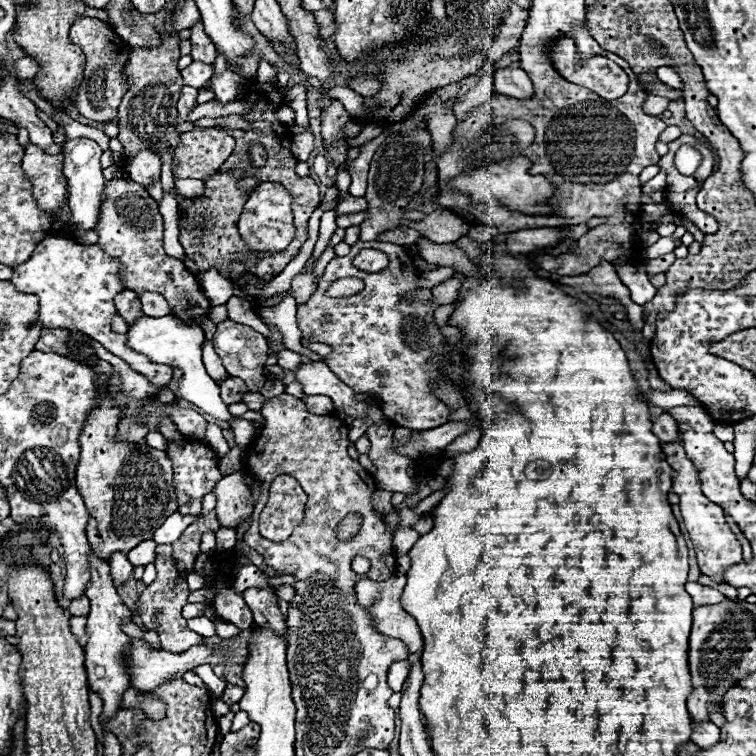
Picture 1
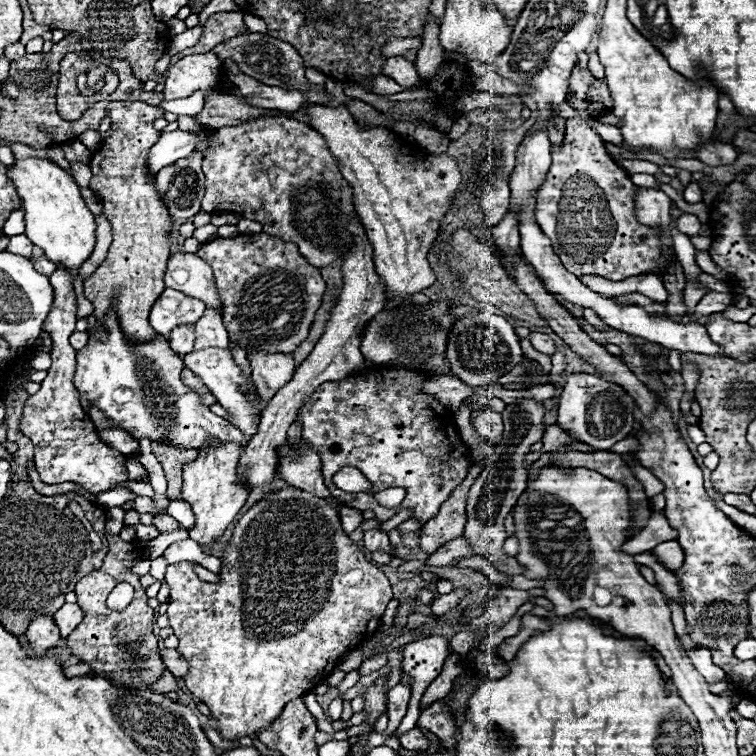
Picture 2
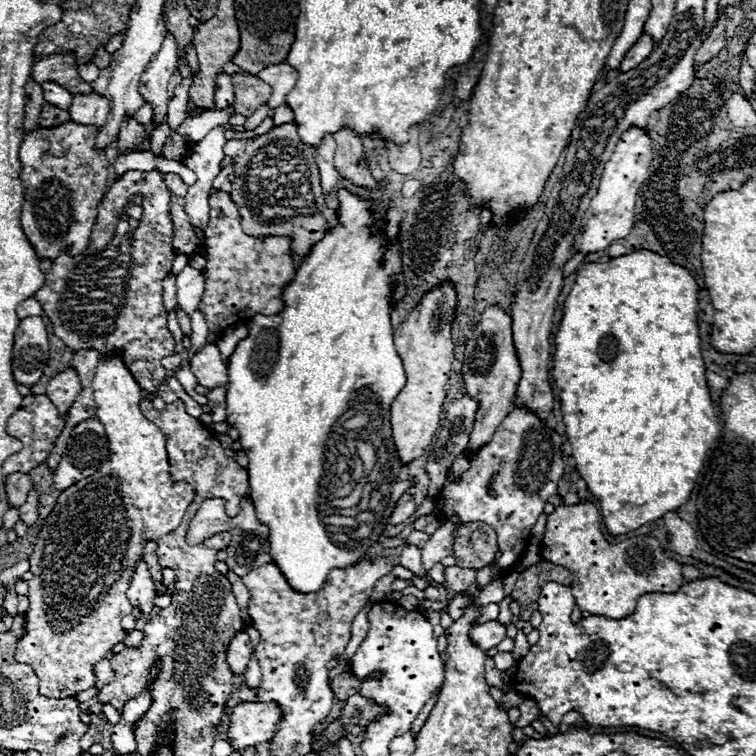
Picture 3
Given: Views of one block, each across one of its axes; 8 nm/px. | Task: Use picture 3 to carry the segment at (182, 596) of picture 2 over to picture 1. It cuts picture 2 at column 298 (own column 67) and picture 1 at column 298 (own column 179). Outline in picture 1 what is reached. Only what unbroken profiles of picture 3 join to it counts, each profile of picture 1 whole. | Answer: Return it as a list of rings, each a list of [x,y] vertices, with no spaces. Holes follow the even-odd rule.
[[[278,476],[270,486],[270,500],[260,514],[260,532],[268,540],[286,540],[304,520],[308,496],[292,476]]]

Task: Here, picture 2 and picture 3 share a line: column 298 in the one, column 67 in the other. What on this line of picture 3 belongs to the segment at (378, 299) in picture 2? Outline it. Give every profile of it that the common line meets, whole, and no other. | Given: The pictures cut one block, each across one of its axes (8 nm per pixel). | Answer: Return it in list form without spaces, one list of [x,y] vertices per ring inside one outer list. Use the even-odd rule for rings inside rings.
[[[70,366],[52,376],[46,384],[46,396],[50,398],[50,402],[54,402],[54,406],[58,406],[58,410],[62,410],[62,414],[68,412],[80,390],[82,390],[80,378],[76,370]]]

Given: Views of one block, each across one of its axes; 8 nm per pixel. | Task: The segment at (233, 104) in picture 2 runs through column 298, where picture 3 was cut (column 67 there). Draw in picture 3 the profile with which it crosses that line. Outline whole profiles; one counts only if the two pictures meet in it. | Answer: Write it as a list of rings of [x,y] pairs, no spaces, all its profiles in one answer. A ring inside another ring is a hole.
[[[44,104],[44,106],[42,106],[42,112],[40,112],[40,126],[42,126],[42,128],[60,126],[60,124],[66,122],[66,120],[70,120],[68,110],[56,108],[56,106],[52,106],[52,104]]]

